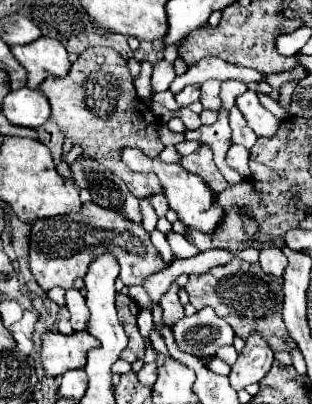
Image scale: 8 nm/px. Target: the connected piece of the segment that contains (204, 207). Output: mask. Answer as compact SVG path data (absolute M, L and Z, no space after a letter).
M127 148L123 150L121 154L121 160L135 172L143 172L143 174L155 174L161 182L161 188L163 188L163 194L169 202L169 208L173 208L177 214L179 214L179 220L189 226L189 228L195 228L195 230L201 230L201 232L213 232L217 228L217 224L221 222L221 216L223 216L223 208L217 204L215 200L215 194L209 190L209 186L205 186L205 182L183 170L181 164L167 164L167 162L161 162L159 158L149 158L145 156L141 150L137 148Z

